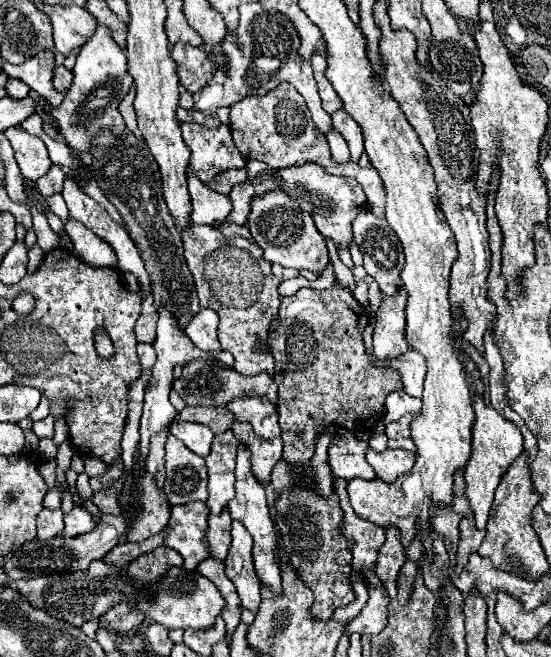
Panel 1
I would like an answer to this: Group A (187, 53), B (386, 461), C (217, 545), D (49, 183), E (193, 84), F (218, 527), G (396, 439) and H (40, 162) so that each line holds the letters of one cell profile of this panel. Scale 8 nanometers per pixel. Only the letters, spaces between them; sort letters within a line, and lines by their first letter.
A E
B
C F
D
G
H

